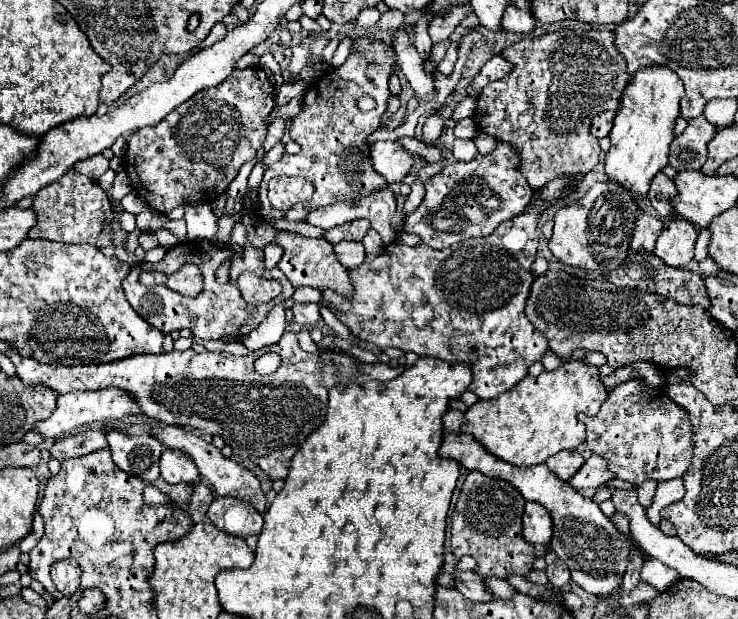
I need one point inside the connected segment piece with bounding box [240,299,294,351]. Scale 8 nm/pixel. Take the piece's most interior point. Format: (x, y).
(271, 329)

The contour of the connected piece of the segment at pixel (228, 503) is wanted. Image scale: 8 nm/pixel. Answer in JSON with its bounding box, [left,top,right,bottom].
[206,497,262,537]

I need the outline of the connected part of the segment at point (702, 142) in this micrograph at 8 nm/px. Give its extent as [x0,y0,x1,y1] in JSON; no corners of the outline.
[668,117,716,171]

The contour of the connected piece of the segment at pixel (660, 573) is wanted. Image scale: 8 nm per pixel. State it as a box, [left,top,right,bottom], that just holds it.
[642,557,680,593]

